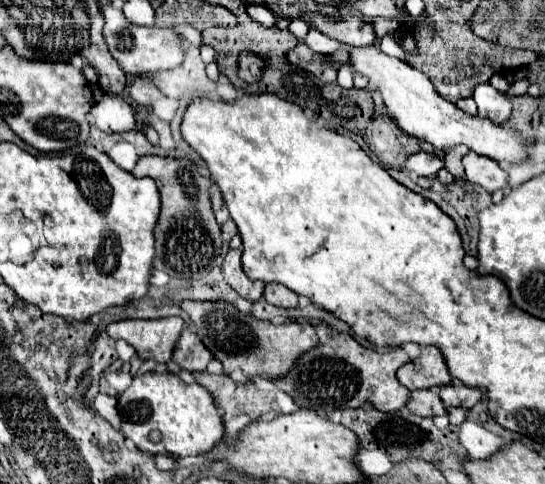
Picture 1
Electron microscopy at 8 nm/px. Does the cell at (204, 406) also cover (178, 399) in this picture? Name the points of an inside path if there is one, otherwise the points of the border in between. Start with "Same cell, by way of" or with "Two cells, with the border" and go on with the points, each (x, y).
Same cell, by way of (201, 393)

